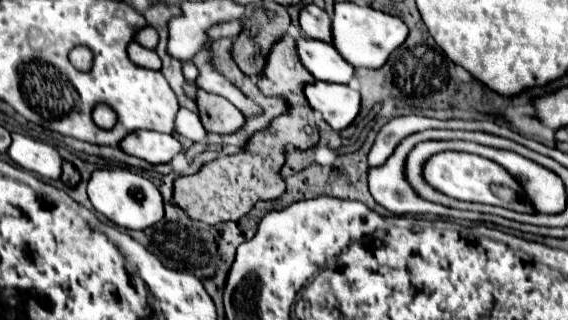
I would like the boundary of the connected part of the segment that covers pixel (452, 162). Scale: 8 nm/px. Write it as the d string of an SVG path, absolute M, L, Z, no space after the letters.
M441 152L431 156L431 160L427 160L425 168L425 178L427 182L437 188L439 192L459 198L459 200L467 200L467 202L481 202L481 204L491 204L491 206L501 206L507 210L515 210L515 212L525 212L525 214L535 214L537 210L531 206L531 202L527 200L521 184L497 162L475 156L475 154L465 154L465 152Z

